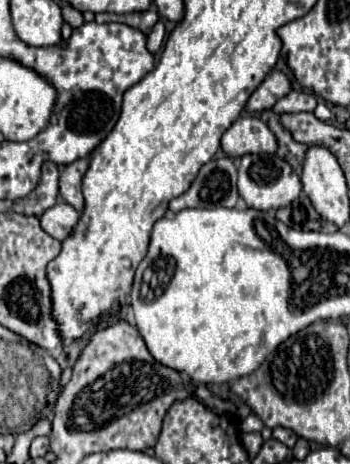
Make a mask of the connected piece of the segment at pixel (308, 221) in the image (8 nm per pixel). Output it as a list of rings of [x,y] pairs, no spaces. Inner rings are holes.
[[[301,193],[301,197],[295,203],[291,203],[291,207],[279,209],[277,219],[281,219],[287,227],[293,227],[299,231],[319,231],[321,229],[321,217],[313,209],[305,193]]]

